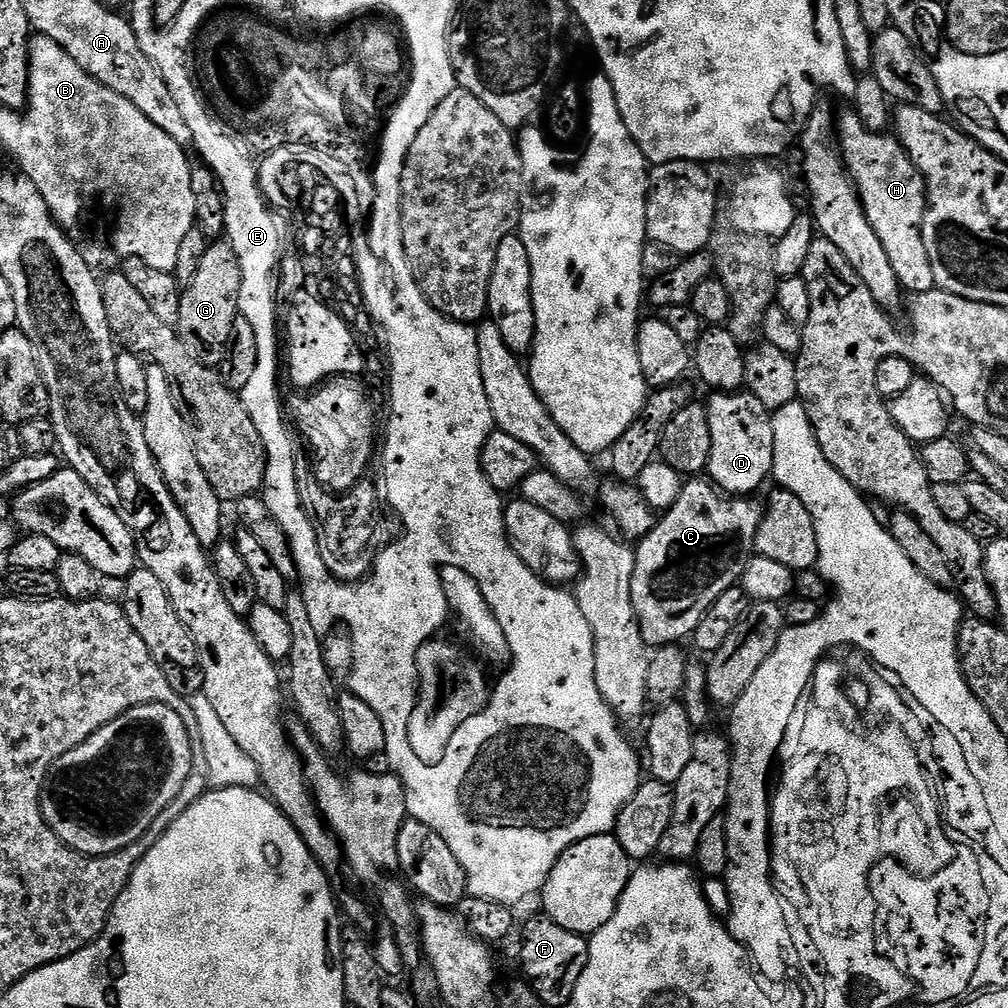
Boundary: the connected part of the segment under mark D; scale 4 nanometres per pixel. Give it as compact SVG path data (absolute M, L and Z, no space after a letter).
M747 390L717 392L706 400L710 422L710 458L706 476L721 493L744 498L756 491L772 474L774 462L774 430L766 406Z

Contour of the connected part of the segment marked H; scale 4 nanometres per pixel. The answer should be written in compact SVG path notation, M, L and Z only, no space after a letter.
M855 110L839 113L838 116L838 148L846 165L846 171L852 177L860 193L860 205L864 208L870 226L878 234L878 242L882 242L882 250L886 250L886 258L890 258L890 266L894 266L894 274L898 274L901 289L909 293L928 292L936 287L934 269L930 266L930 254L926 254L926 246L922 238L924 215L928 209L928 187L922 173L916 170L908 151L900 144L895 135L872 132L863 124L862 118Z

